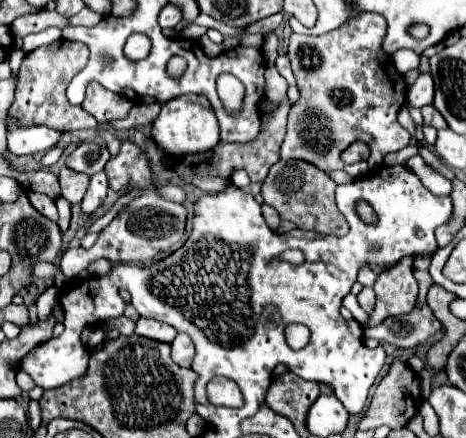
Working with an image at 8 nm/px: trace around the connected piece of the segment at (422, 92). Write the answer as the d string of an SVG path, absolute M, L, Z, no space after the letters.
M421 74L417 82L407 92L407 102L415 108L427 106L433 102L433 78L431 74Z

